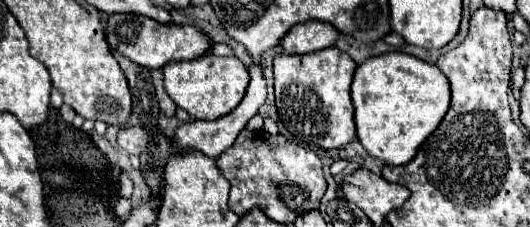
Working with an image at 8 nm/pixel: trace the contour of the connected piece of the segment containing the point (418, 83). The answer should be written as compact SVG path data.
M395 51L369 57L357 67L351 99L355 105L357 139L365 151L383 163L405 165L445 117L451 95L449 81L437 65Z

